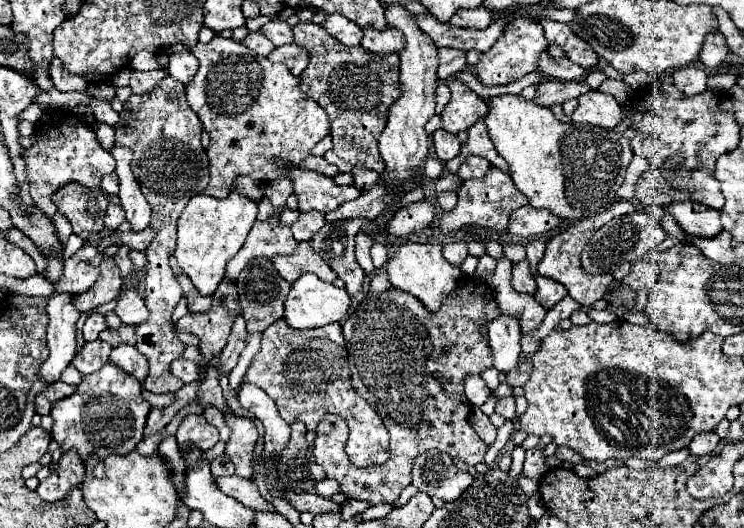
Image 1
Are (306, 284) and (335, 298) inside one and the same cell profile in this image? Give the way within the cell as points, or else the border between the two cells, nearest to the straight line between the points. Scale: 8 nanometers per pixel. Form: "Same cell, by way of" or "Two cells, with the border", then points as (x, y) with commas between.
Same cell, by way of (322, 289)

